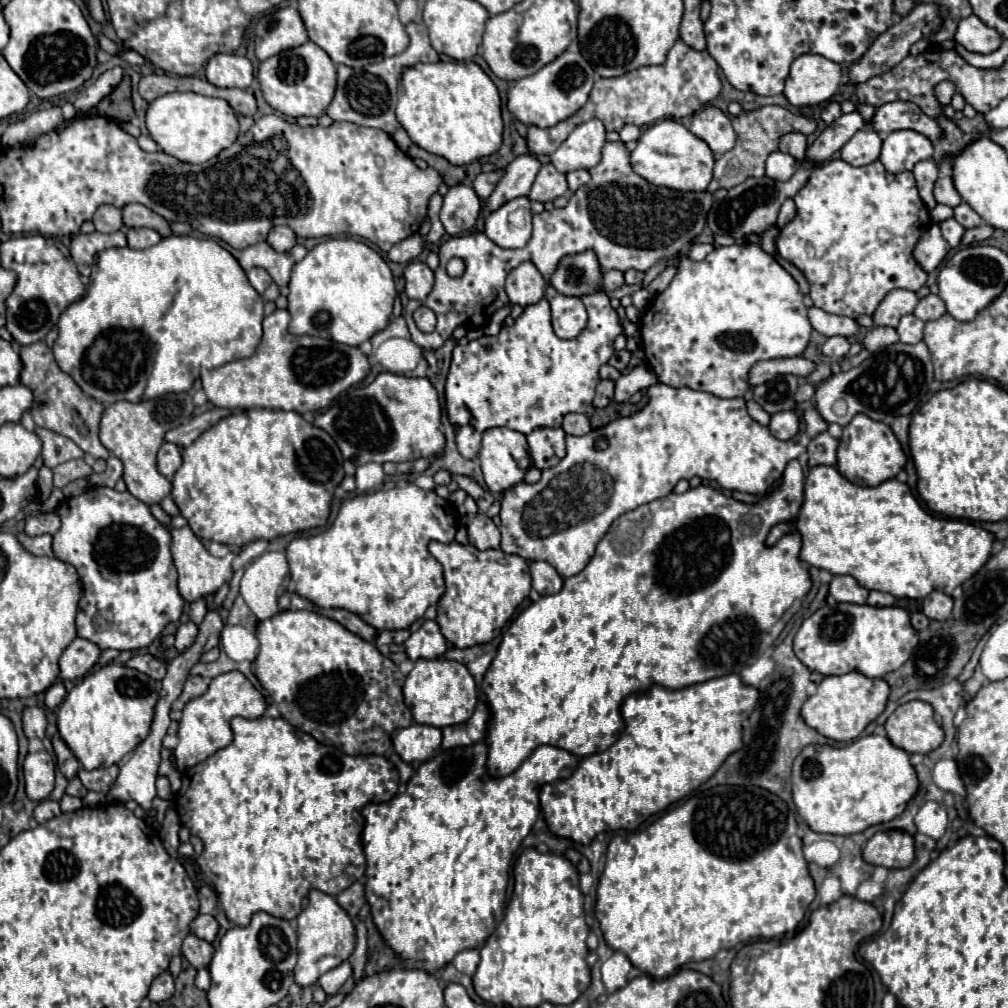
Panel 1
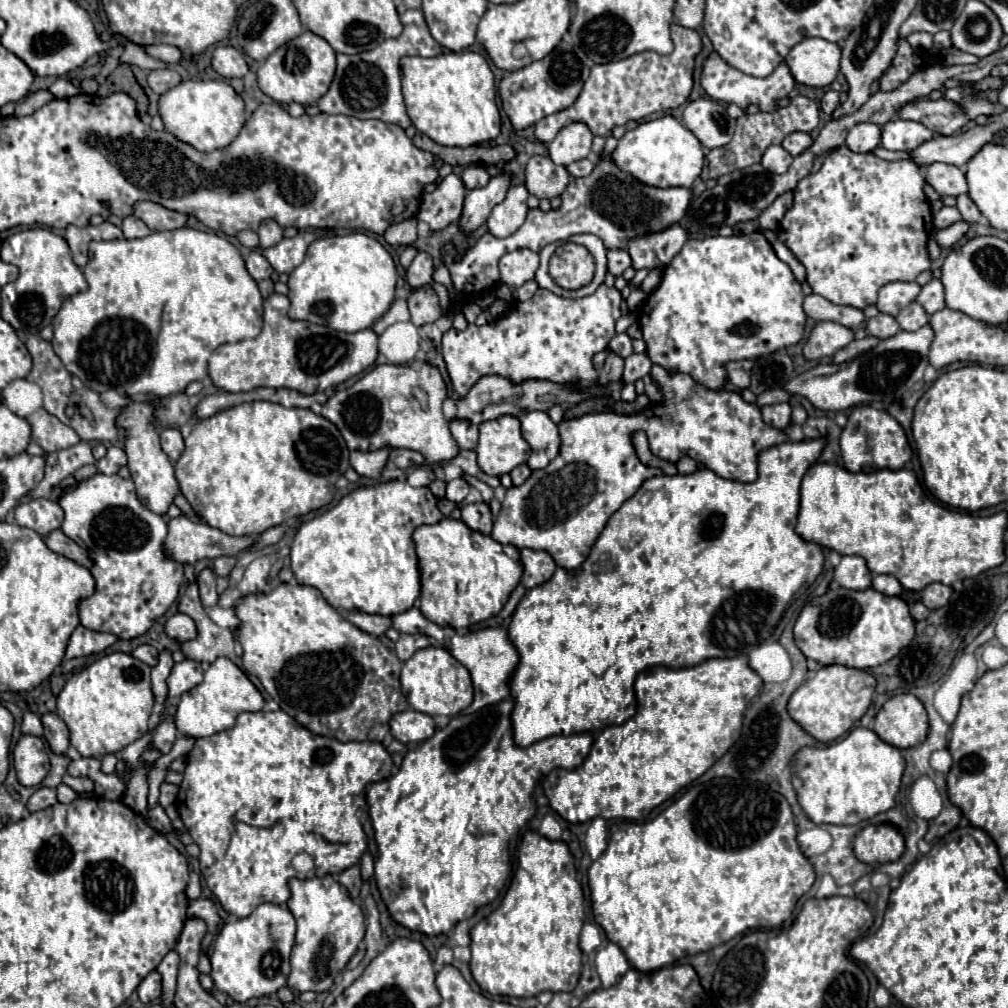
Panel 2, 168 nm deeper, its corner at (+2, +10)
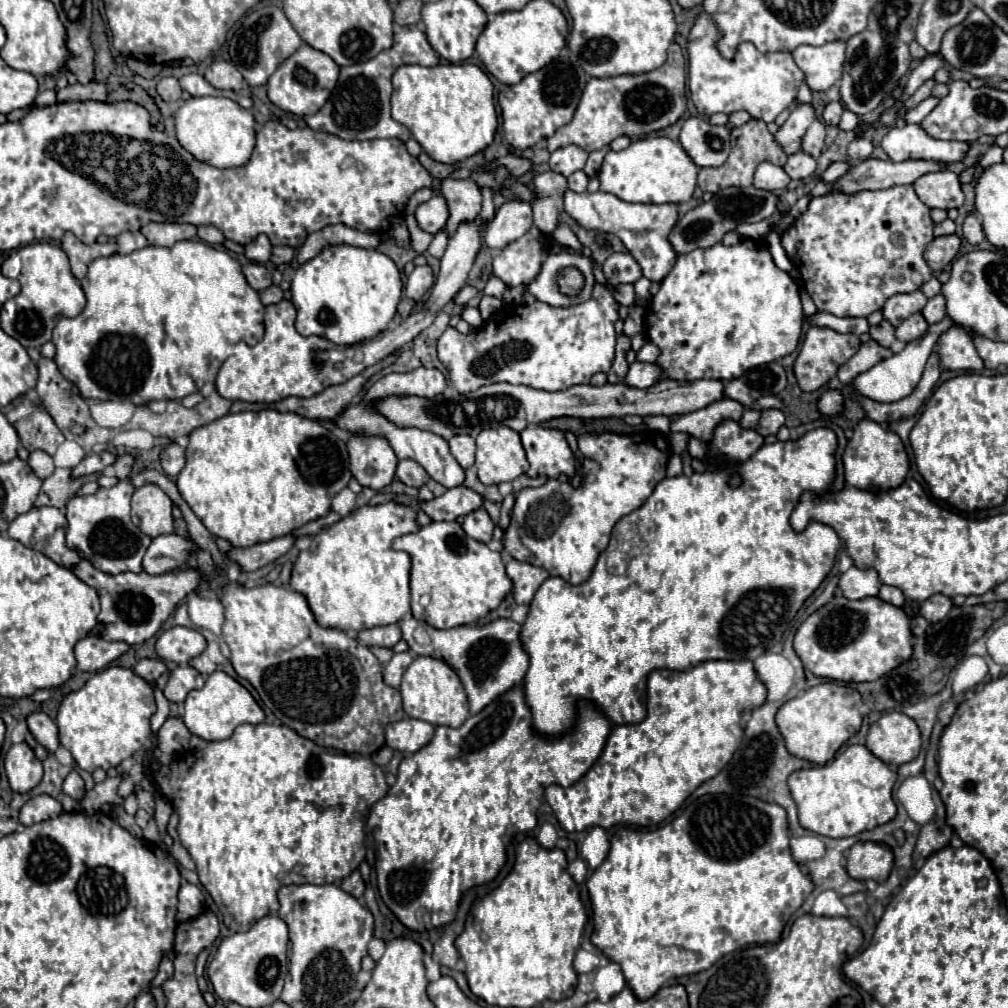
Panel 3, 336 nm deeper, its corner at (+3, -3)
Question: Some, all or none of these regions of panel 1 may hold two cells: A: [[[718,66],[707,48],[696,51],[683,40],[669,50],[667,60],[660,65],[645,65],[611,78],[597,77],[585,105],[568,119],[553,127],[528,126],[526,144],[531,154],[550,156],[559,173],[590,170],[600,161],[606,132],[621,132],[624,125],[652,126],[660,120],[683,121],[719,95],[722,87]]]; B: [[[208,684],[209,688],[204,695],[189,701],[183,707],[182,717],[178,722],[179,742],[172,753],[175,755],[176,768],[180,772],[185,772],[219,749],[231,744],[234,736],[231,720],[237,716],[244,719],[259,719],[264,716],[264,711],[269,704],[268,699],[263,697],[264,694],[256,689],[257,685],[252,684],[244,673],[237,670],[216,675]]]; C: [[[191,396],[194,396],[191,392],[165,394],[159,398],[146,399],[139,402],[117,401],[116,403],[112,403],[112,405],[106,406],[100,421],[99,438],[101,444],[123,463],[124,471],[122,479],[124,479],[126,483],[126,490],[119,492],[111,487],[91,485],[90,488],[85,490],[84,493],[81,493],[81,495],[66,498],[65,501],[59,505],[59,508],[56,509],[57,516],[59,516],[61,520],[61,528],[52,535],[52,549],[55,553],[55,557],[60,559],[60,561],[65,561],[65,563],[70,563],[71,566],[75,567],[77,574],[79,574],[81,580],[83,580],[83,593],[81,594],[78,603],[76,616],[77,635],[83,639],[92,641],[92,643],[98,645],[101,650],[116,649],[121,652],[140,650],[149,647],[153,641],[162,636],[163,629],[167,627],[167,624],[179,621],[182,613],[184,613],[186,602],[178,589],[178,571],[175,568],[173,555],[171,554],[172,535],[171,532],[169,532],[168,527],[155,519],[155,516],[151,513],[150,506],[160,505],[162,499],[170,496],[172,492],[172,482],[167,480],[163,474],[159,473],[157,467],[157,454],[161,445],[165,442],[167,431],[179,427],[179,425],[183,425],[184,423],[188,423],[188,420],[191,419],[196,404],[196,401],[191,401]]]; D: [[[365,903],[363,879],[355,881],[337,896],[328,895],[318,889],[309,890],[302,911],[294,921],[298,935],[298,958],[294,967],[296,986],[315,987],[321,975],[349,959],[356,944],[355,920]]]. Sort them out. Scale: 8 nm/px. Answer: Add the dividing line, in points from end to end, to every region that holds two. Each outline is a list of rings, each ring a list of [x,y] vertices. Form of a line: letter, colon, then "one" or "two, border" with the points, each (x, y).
A: two, border (606, 131), (595, 117), (581, 122), (550, 156)
B: one
C: two, border (126, 490), (138, 498), (150, 505)
D: two, border (336, 896), (336, 902), (355, 919)

